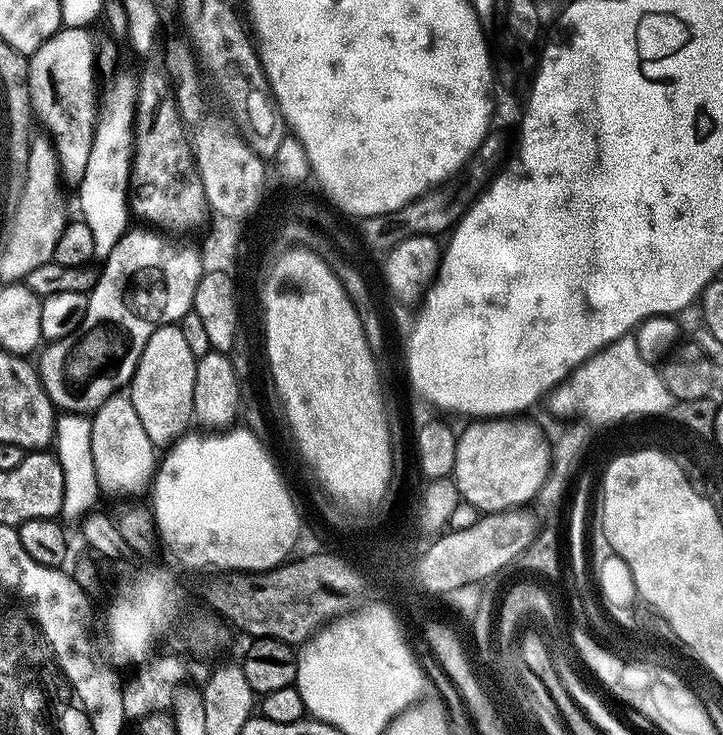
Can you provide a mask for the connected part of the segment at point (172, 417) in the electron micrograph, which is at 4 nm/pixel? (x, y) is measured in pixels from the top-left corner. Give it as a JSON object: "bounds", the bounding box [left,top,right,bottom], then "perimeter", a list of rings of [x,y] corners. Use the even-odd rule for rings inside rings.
{"bounds":[130,324,197,446],"perimeter":[[[176,324],[160,325],[154,334],[150,334],[146,350],[142,350],[142,358],[132,376],[130,395],[139,421],[155,446],[166,446],[179,439],[189,429],[188,423],[193,423],[197,359],[190,354],[186,338]]]}

